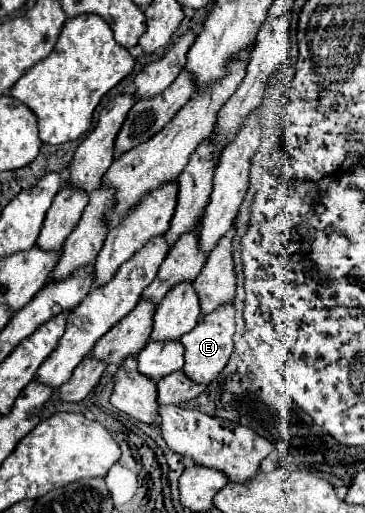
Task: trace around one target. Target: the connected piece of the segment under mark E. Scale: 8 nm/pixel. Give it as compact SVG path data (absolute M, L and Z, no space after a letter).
M234 305L228 307L218 307L216 311L212 311L212 315L202 317L200 323L194 327L194 331L190 331L188 335L184 335L184 339L180 339L186 353L186 363L184 363L184 375L200 385L208 385L210 381L216 379L216 375L220 375L220 371L226 367L232 351L234 351Z

